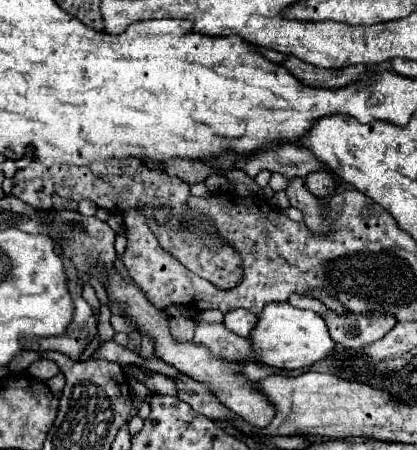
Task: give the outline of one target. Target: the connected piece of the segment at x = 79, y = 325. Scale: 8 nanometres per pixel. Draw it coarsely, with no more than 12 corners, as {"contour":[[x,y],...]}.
{"contour":[[69,281],[77,313],[65,335],[29,339],[25,349],[51,349],[71,359],[97,335],[97,317],[83,301],[79,283]]}

